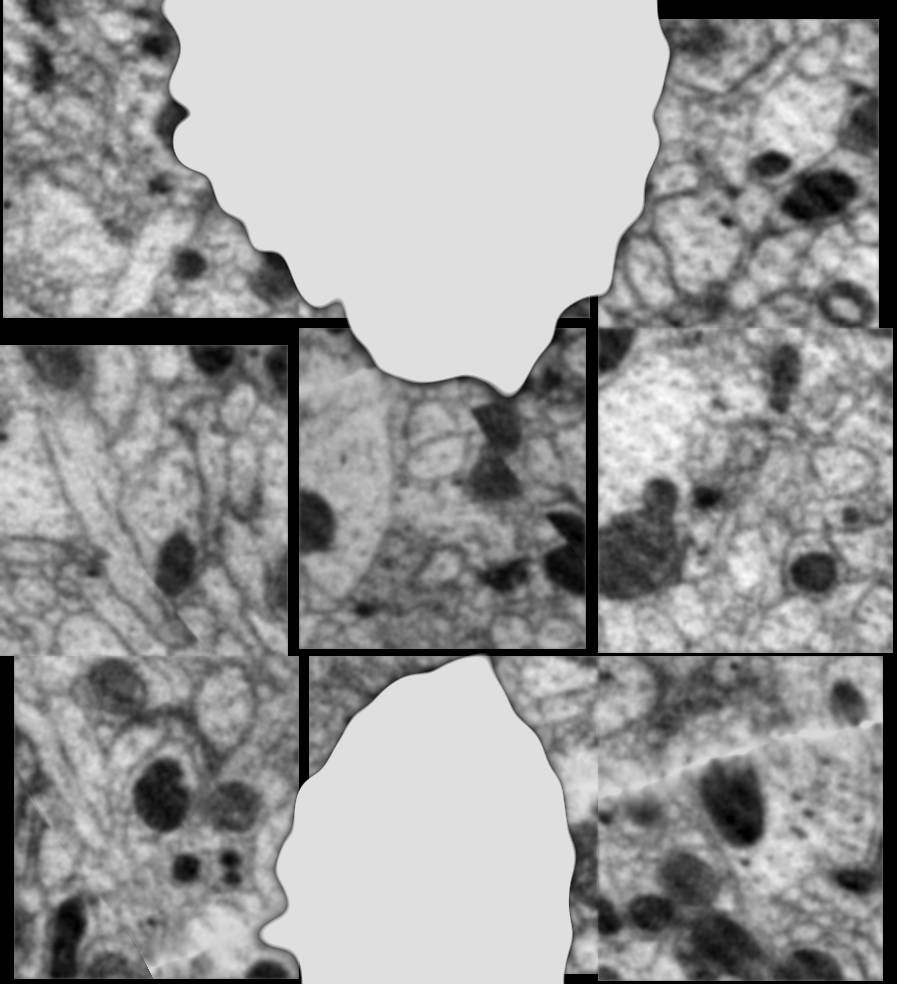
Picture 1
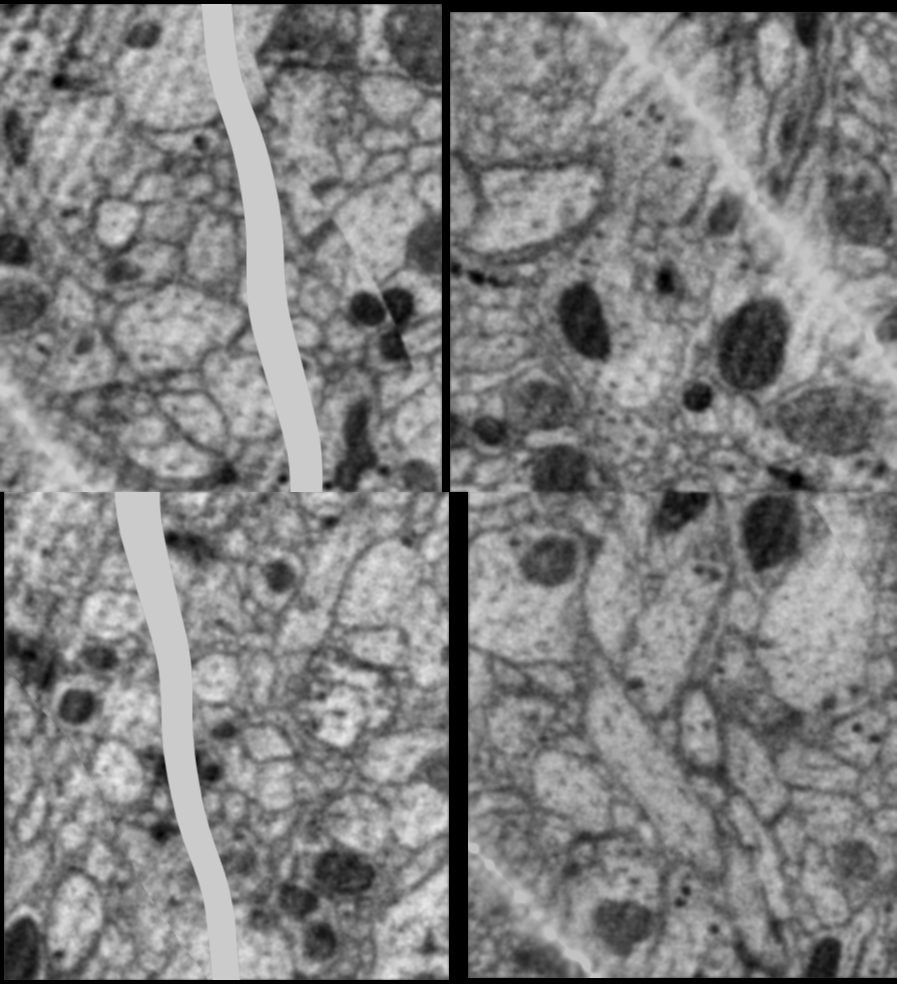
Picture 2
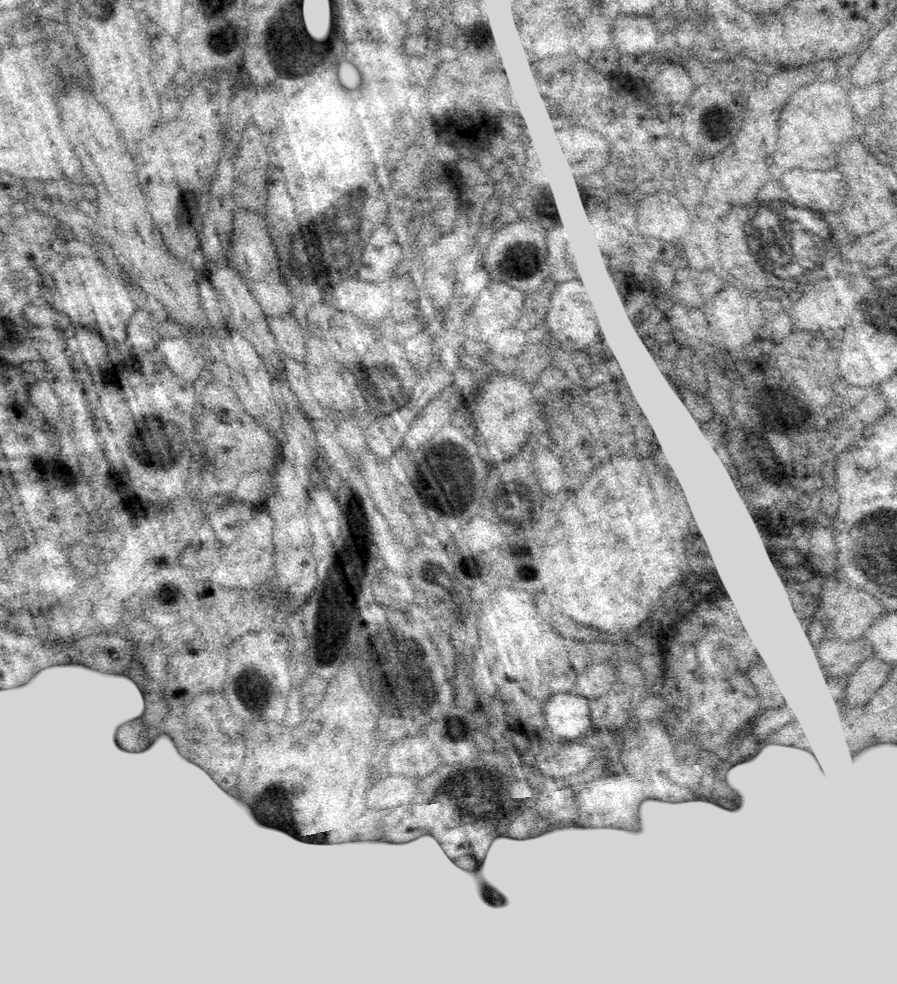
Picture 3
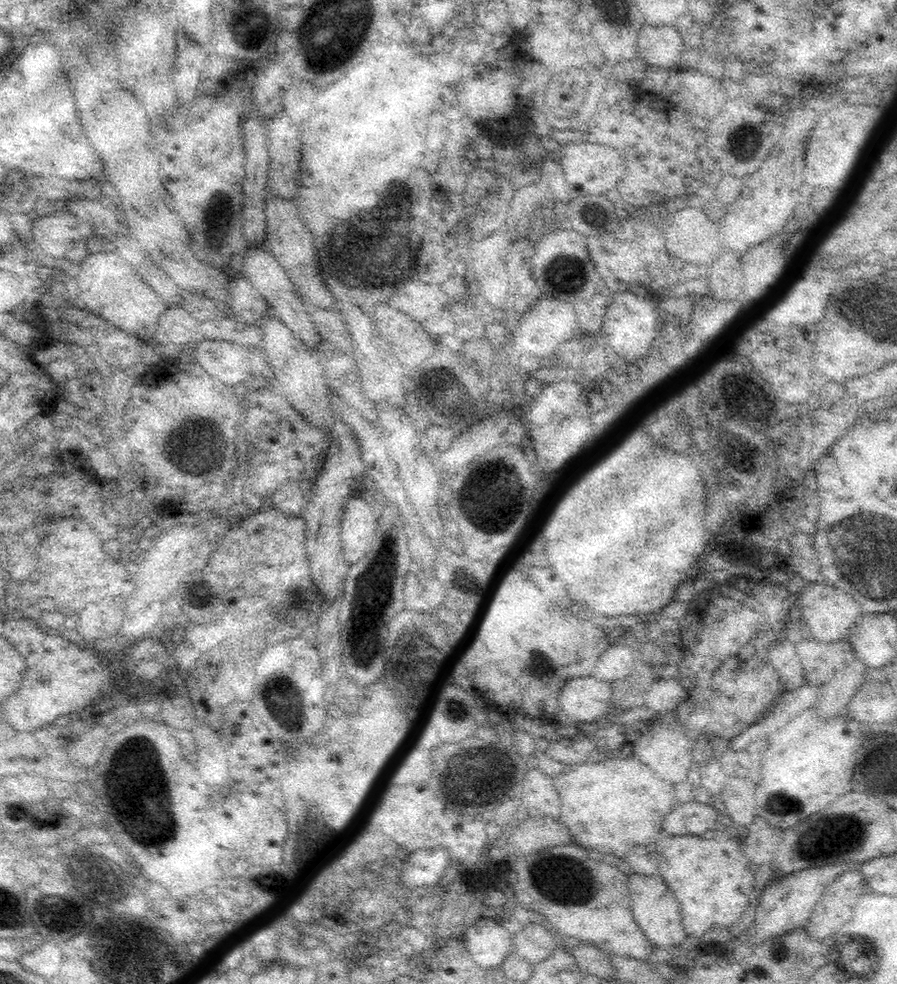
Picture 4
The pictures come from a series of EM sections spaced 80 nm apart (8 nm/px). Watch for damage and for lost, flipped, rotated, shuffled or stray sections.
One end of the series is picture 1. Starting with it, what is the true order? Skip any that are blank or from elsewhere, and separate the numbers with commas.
1, 4, 3, 2

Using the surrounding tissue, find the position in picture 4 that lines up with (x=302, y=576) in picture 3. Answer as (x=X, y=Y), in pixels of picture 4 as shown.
(x=334, y=583)

